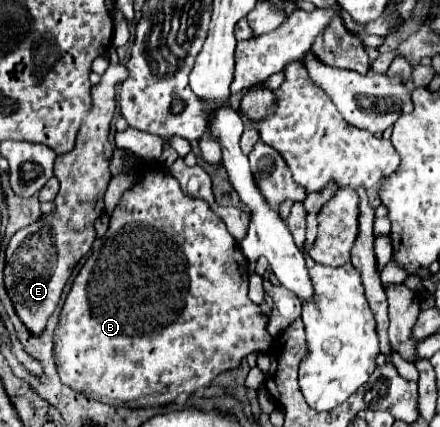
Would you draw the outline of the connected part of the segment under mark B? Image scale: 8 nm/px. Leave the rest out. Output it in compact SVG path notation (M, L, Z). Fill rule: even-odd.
M154 172L148 174L140 184L132 186L124 192L120 204L114 208L110 216L108 232L94 244L92 254L86 258L84 266L80 268L78 276L72 282L72 288L64 300L64 306L58 316L56 332L54 332L54 360L60 374L62 384L70 386L72 390L98 400L108 406L126 406L126 408L148 408L148 406L162 406L174 402L182 392L194 392L198 388L208 386L220 372L236 368L250 352L266 352L272 344L272 336L266 330L266 320L256 306L248 298L248 260L244 258L238 242L230 236L226 224L208 208L204 200L190 198L180 190L178 180L168 172Z

